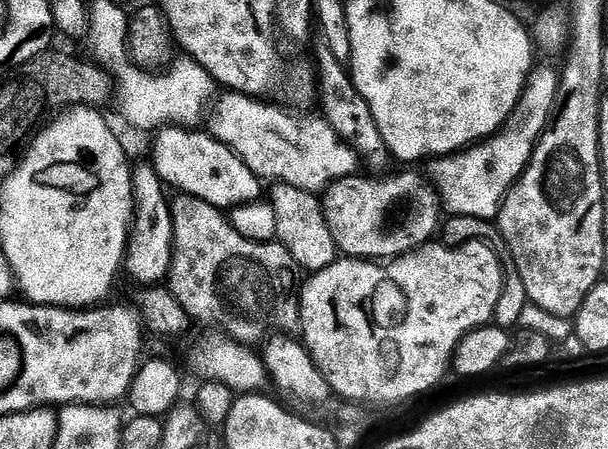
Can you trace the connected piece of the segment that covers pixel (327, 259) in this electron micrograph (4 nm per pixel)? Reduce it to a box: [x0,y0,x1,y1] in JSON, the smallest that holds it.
[270,183,338,273]

